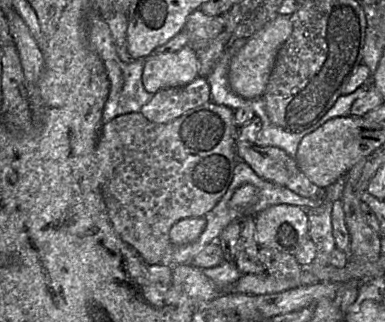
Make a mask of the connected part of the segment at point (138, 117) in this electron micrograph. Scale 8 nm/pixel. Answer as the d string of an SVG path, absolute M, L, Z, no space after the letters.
M213 101L196 107L166 124L149 121L139 111L119 115L102 125L95 149L95 156L98 168L101 171L101 190L108 217L120 238L133 247L147 264L168 265L174 246L169 236L171 227L184 218L203 217L226 193L233 180L234 168L237 163L235 142L238 130L239 128L236 126L234 120L234 110Z

